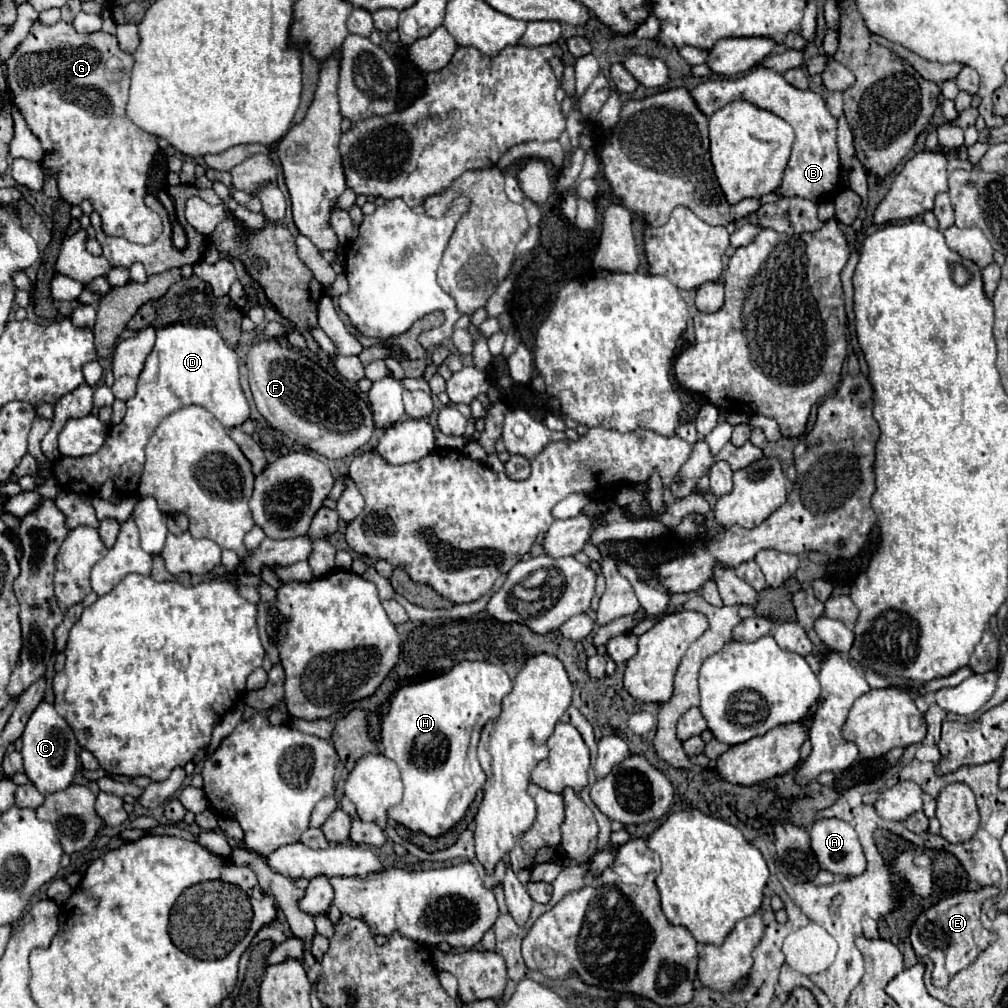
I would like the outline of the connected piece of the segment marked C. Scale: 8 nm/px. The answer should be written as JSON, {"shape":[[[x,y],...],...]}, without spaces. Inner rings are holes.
{"shape":[[[42,700],[38,708],[32,712],[26,730],[22,734],[22,756],[24,756],[24,770],[32,784],[42,794],[52,794],[70,786],[76,770],[78,770],[78,754],[76,754],[76,738],[72,728],[66,720],[54,710],[52,704]]]}

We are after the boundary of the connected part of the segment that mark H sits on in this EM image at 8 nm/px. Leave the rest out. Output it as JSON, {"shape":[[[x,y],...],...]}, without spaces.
{"shape":[[[464,660],[442,676],[402,686],[394,694],[390,710],[382,720],[382,744],[384,744],[384,754],[390,760],[394,760],[400,768],[404,782],[404,800],[388,812],[392,820],[404,824],[410,830],[422,830],[424,834],[434,838],[448,832],[466,814],[476,792],[486,782],[486,774],[482,772],[476,758],[476,746],[482,726],[490,718],[500,716],[502,698],[510,690],[512,690],[512,680],[500,666],[490,662]]]}

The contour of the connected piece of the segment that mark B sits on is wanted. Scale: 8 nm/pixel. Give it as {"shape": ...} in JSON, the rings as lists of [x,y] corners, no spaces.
{"shape":[[[754,68],[738,78],[706,80],[692,90],[692,98],[708,118],[732,100],[746,100],[762,110],[768,110],[780,116],[794,128],[796,132],[794,150],[792,150],[782,186],[776,190],[780,196],[800,196],[814,202],[822,202],[822,200],[834,198],[842,190],[840,160],[838,160],[838,146],[836,146],[836,118],[828,112],[826,102],[822,100],[820,94],[790,86],[784,80],[784,76],[780,76],[774,70]]]}

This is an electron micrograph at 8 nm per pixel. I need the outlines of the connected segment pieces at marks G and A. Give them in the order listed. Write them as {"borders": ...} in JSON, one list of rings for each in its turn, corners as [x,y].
{"borders":[[[[64,20],[52,26],[36,22],[28,38],[6,62],[8,86],[14,92],[14,102],[44,148],[42,170],[50,168],[58,174],[62,198],[72,206],[78,206],[82,200],[90,200],[102,218],[106,236],[120,236],[130,242],[152,244],[162,232],[162,220],[144,204],[144,196],[148,168],[158,150],[158,142],[156,136],[140,130],[126,116],[132,64],[132,54],[120,50],[116,36],[104,32],[78,34],[74,26]]],[[[816,820],[810,828],[810,840],[820,868],[842,876],[856,876],[864,872],[866,858],[862,846],[854,828],[844,820]]]]}

